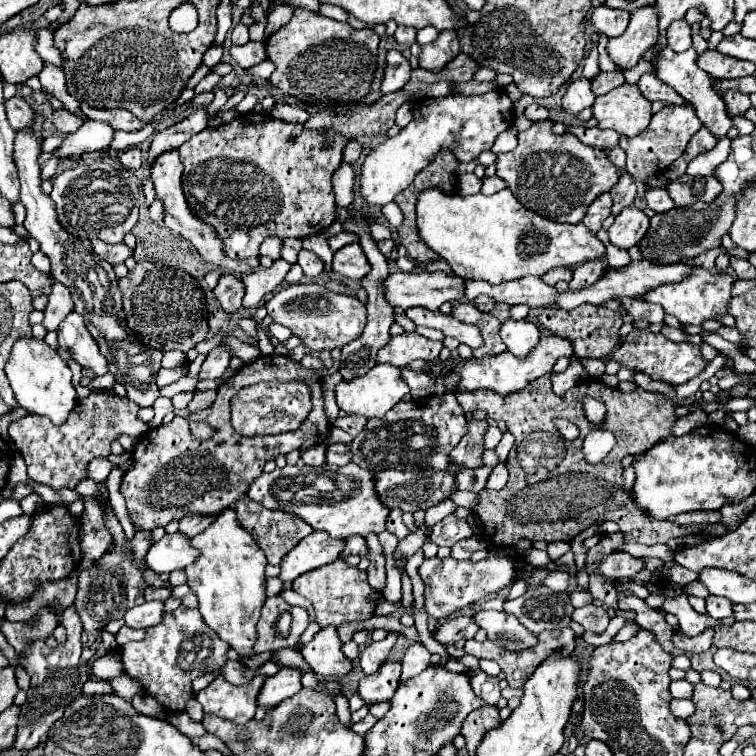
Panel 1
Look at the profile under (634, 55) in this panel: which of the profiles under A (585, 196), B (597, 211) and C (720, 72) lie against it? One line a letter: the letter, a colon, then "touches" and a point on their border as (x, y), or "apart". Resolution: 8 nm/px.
A: apart
B: apart
C: apart

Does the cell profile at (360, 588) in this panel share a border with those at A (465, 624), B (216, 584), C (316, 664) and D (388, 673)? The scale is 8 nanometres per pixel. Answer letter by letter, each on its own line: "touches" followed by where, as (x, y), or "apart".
A: apart
B: apart
C: touches (330, 624)
D: apart

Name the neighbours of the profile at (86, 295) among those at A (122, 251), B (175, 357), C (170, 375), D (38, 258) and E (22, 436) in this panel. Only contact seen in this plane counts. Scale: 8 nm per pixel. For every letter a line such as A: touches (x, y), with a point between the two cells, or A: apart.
A: touches (94, 251)
B: touches (161, 360)
C: touches (155, 380)
D: touches (48, 258)
E: touches (134, 400)

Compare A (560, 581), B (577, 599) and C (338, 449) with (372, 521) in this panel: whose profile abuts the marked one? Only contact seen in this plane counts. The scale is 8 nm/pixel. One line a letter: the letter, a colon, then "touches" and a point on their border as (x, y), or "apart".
A: apart
B: apart
C: touches (337, 464)

